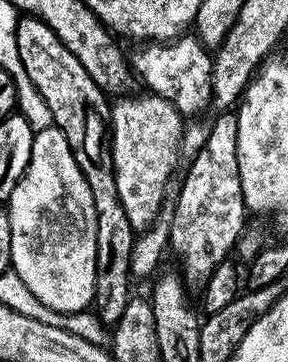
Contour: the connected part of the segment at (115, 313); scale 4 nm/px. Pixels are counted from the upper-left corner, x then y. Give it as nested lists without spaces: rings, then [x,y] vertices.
[[[20,17],[17,24],[17,52],[29,80],[33,80],[45,104],[49,104],[49,112],[53,112],[53,125],[65,136],[65,140],[69,140],[73,160],[77,160],[77,168],[81,168],[81,176],[85,176],[89,192],[93,192],[97,256],[91,306],[104,326],[114,328],[125,313],[125,304],[129,304],[133,296],[131,257],[137,232],[129,224],[129,216],[125,216],[125,208],[117,196],[115,169],[111,159],[108,95],[92,80],[89,72],[81,68],[81,60],[77,60],[77,56],[73,56],[73,52],[69,52],[61,40],[57,40],[53,28],[39,18]]]

